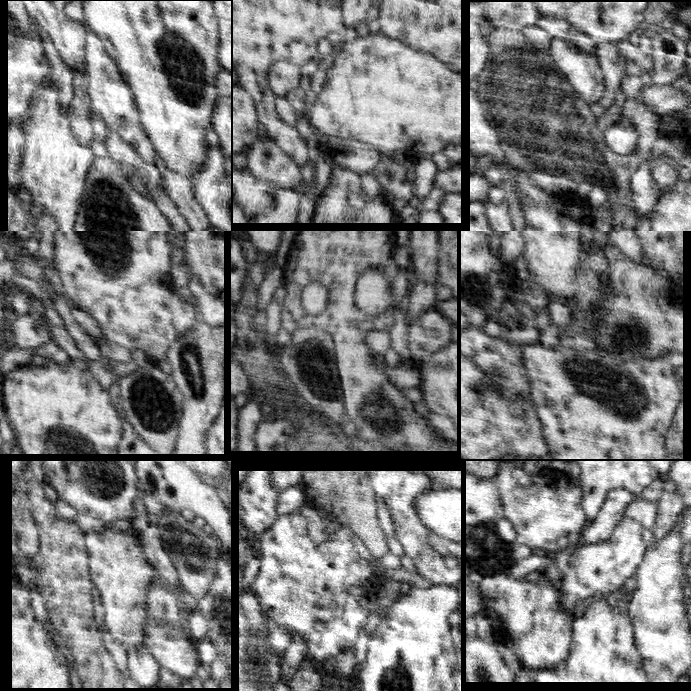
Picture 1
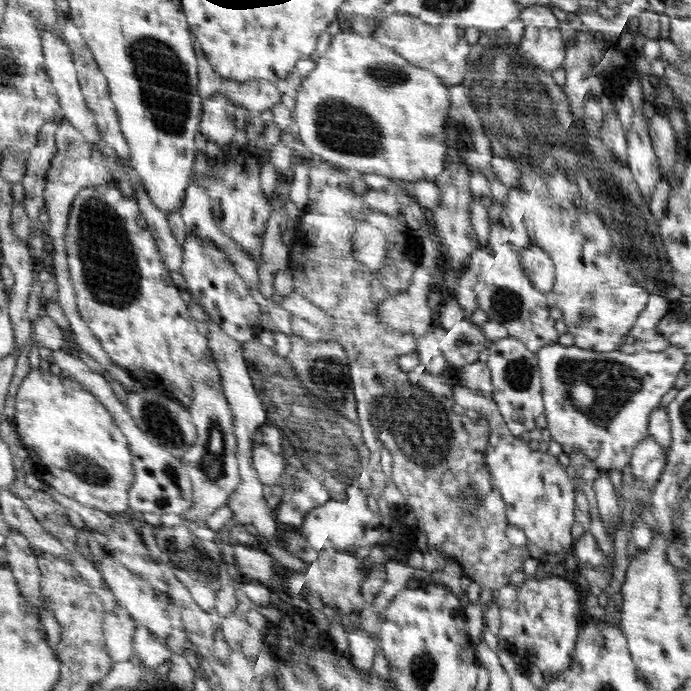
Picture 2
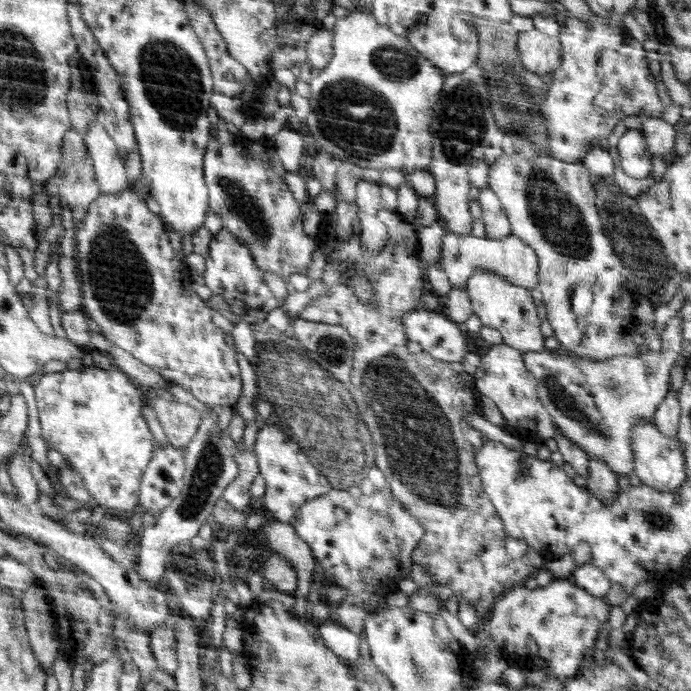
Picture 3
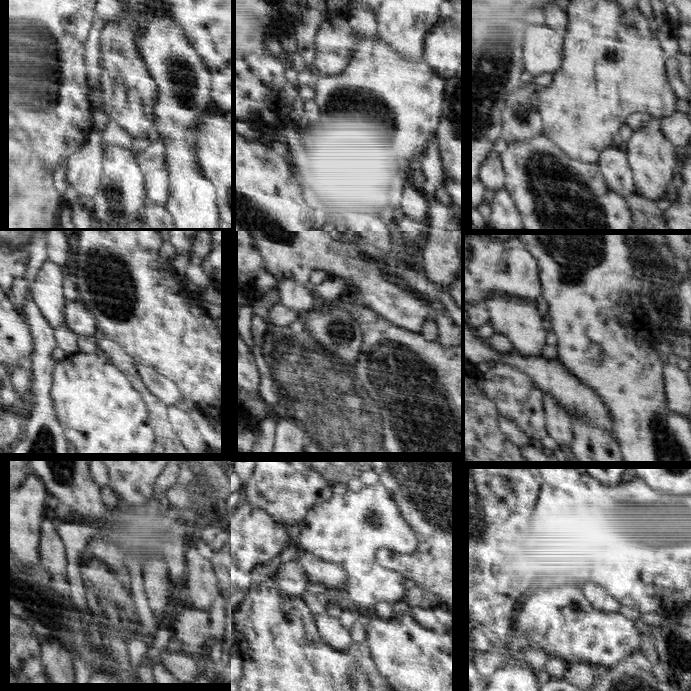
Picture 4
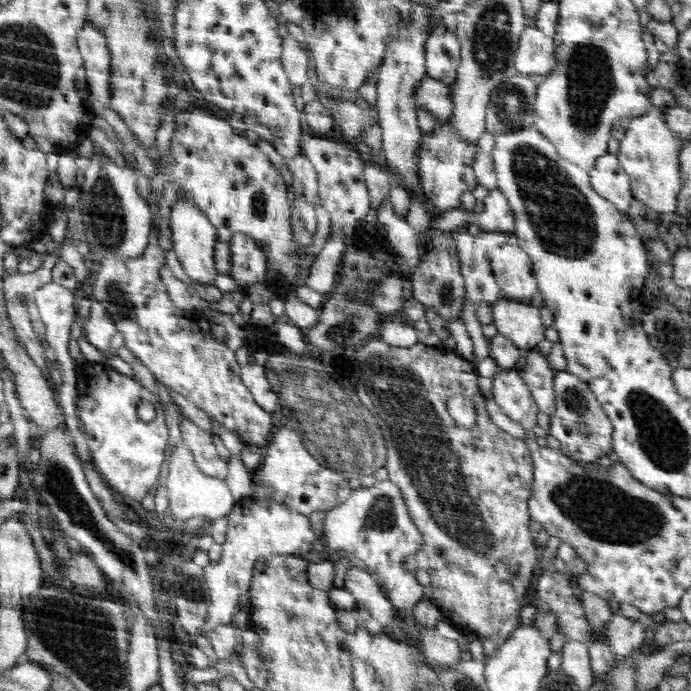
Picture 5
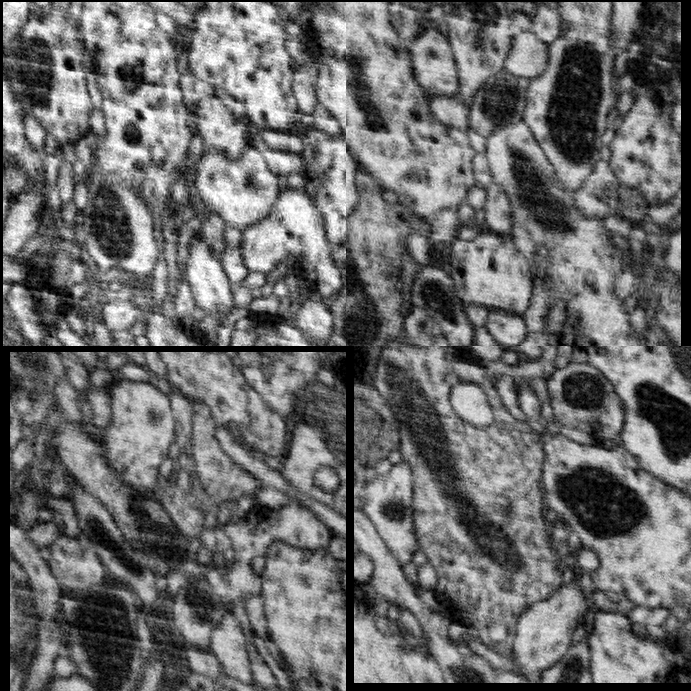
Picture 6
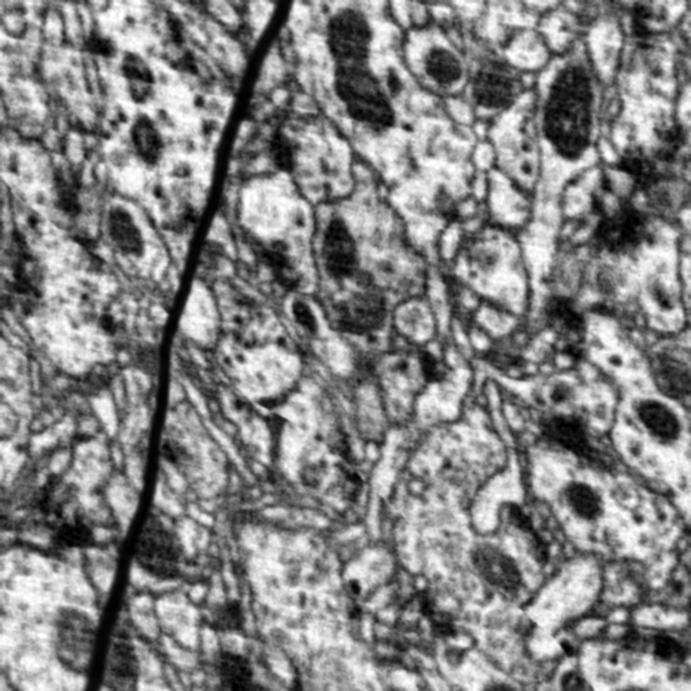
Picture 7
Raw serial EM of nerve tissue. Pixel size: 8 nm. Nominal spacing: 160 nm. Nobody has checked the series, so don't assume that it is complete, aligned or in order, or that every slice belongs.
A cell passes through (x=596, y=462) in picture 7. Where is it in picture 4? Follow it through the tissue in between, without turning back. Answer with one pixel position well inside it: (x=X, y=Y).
(x=650, y=550)

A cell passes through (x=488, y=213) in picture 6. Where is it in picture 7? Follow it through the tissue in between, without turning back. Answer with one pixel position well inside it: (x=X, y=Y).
(x=508, y=207)

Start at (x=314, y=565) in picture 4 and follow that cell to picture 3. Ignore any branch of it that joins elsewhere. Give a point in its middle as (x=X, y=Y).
(x=281, y=538)

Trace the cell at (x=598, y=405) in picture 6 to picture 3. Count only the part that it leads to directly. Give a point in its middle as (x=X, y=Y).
(x=602, y=482)

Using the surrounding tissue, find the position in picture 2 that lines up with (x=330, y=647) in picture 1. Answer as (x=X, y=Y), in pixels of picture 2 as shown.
(x=344, y=629)

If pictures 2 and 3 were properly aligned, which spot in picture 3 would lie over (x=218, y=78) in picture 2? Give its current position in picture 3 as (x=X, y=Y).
(x=231, y=73)

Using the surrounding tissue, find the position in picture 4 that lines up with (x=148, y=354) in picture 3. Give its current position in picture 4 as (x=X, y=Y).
(x=138, y=346)

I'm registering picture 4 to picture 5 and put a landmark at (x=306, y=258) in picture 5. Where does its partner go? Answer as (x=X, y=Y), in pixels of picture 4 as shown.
(x=313, y=249)

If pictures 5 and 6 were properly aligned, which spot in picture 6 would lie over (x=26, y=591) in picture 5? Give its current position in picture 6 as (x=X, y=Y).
(x=35, y=597)

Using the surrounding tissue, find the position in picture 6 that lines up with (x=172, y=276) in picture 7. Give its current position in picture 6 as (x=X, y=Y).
(x=165, y=279)

